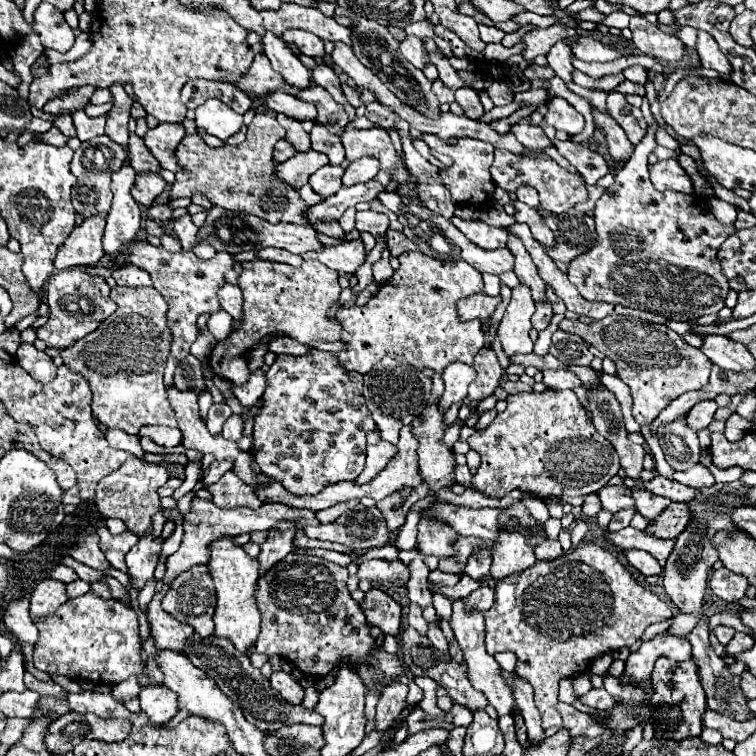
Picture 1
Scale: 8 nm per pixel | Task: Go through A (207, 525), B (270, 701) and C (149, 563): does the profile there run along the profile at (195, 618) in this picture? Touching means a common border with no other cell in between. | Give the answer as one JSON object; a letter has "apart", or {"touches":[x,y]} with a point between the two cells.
{"A":{"touches":[186,570]},"B":{"touches":[202,637]},"C":"apart"}

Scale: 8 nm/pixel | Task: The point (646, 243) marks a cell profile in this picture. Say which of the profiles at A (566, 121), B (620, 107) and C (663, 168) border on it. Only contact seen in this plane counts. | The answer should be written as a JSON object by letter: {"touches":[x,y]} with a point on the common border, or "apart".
{"A":"apart","B":{"touches":[643,135]},"C":{"touches":[664,190]}}

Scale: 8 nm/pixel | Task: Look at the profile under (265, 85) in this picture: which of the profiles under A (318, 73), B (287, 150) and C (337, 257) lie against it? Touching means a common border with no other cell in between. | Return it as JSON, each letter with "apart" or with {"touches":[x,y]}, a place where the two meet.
{"A":"apart","B":"apart","C":"apart"}

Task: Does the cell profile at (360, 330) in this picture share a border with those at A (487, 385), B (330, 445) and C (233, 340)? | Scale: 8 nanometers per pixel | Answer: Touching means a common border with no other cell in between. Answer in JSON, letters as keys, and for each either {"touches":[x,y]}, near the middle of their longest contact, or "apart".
{"A":{"touches":[475,355]},"B":{"touches":[344,368]},"C":{"touches":[341,327]}}

